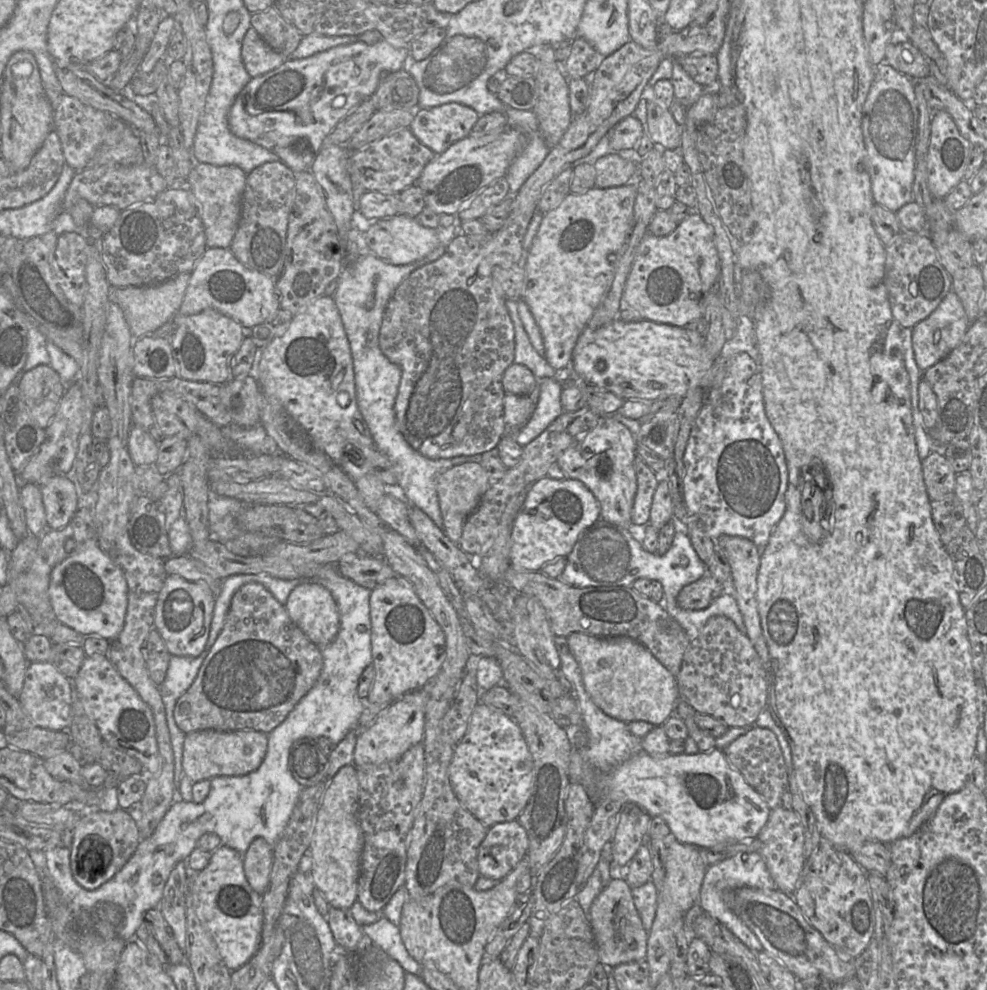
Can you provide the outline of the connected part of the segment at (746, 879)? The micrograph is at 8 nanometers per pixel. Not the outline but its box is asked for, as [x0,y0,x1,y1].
[699,852,777,953]

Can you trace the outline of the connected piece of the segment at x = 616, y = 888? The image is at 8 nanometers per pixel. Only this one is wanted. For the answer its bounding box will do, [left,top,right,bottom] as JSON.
[588,877,648,967]

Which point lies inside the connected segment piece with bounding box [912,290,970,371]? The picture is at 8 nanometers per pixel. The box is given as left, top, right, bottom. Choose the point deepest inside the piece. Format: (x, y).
(933, 338)

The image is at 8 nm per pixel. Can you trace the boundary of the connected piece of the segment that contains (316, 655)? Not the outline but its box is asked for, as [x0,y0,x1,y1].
[174,583,323,734]

